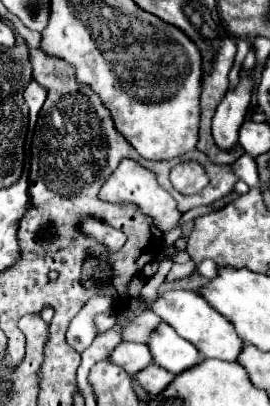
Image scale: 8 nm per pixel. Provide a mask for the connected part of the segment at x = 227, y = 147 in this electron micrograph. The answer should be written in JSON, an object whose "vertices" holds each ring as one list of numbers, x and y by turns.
{"vertices":[[243,75,235,89,229,89,225,99,219,103,213,117,213,139,221,151,231,151,237,145,237,131,245,121,251,103,253,79]]}

